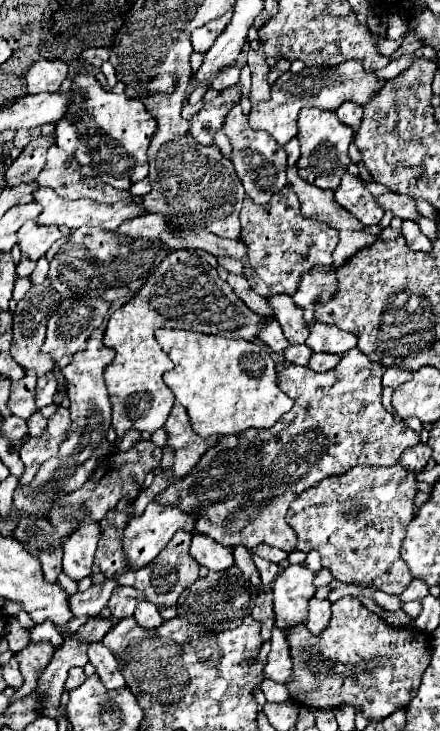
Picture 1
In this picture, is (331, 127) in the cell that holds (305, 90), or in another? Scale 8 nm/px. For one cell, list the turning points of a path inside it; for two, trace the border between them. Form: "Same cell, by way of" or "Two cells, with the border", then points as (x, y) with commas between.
Two cells, with the border (297, 138), (297, 118), (300, 114), (300, 111), (304, 109), (304, 107), (324, 108), (326, 111), (336, 112)

